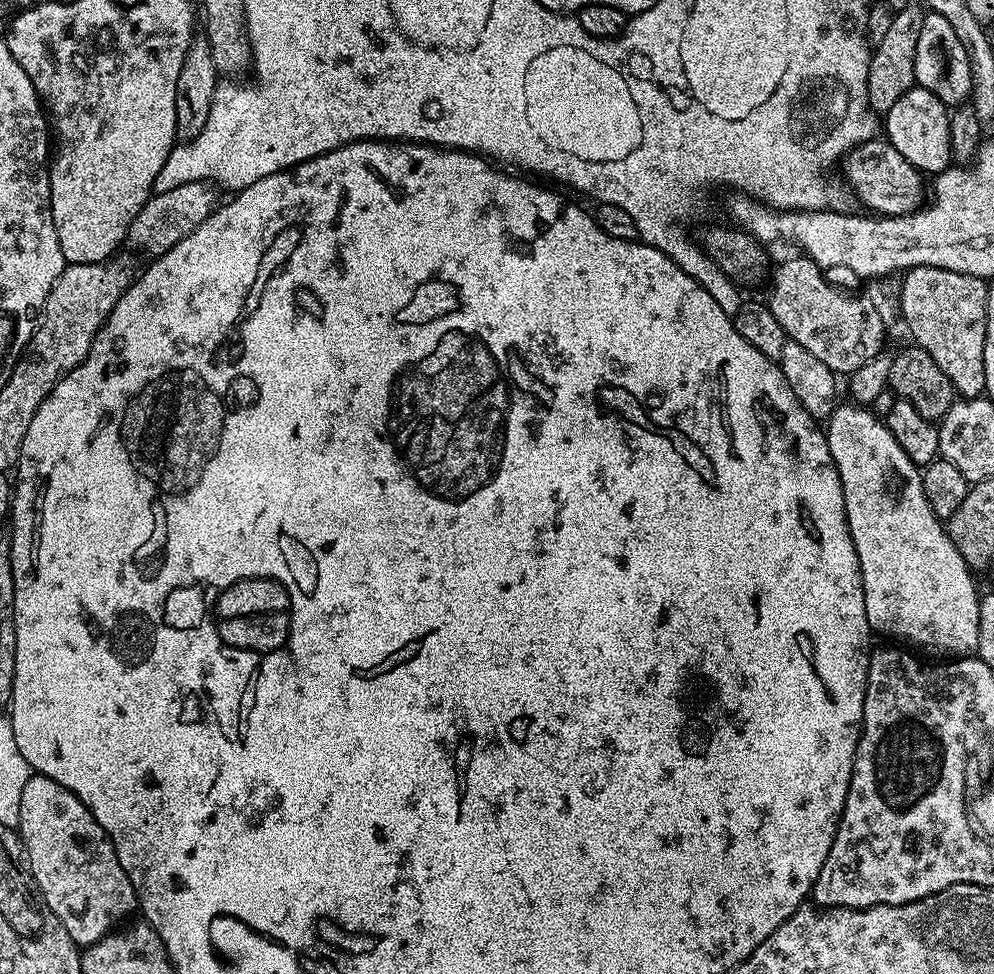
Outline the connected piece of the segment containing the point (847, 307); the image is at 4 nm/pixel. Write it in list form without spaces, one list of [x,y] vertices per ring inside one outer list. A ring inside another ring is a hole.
[[[795,254],[771,273],[772,289],[766,303],[778,318],[778,326],[788,335],[789,340],[810,350],[823,364],[837,374],[851,374],[858,366],[866,366],[870,358],[881,355],[884,348],[884,316],[876,309],[872,300],[864,296],[847,296],[839,292],[825,273],[810,257]]]

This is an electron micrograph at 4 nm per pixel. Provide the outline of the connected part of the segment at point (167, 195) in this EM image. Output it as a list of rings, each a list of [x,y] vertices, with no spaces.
[[[186,182],[186,186],[174,186],[174,190],[149,196],[142,210],[138,210],[132,220],[132,225],[128,227],[127,243],[132,243],[136,248],[144,247],[148,258],[162,255],[178,242],[182,242],[182,238],[194,234],[194,230],[198,230],[198,226],[206,222],[208,215],[216,211],[216,192],[217,189],[207,182]]]

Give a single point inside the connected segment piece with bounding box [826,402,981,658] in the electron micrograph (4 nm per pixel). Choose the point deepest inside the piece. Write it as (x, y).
(918, 589)

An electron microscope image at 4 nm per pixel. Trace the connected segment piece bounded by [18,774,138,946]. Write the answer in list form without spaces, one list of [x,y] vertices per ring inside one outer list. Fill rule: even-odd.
[[[39,774],[29,775],[26,787],[22,790],[18,835],[24,846],[28,869],[32,872],[38,890],[58,922],[66,926],[66,934],[70,934],[70,938],[78,946],[98,942],[121,923],[119,920],[131,908],[137,907],[132,880],[128,877],[128,872],[122,870],[118,854],[108,835],[102,830],[102,826],[98,826],[94,814],[90,814],[86,805],[73,792],[58,786],[58,782]]]

